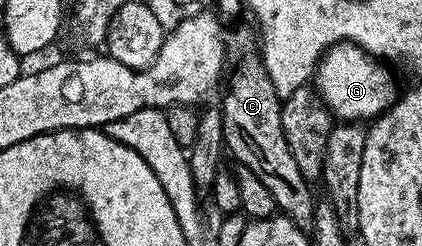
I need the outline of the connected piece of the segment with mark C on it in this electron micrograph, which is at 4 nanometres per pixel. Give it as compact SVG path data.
M253 48L239 52L237 57L234 71L232 67L226 81L228 89L224 103L220 105L227 152L232 153L241 166L252 170L267 186L273 195L275 208L281 214L302 230L309 230L314 224L316 197L312 195L309 180L300 173L289 152L280 119L281 99L275 93L261 56Z

